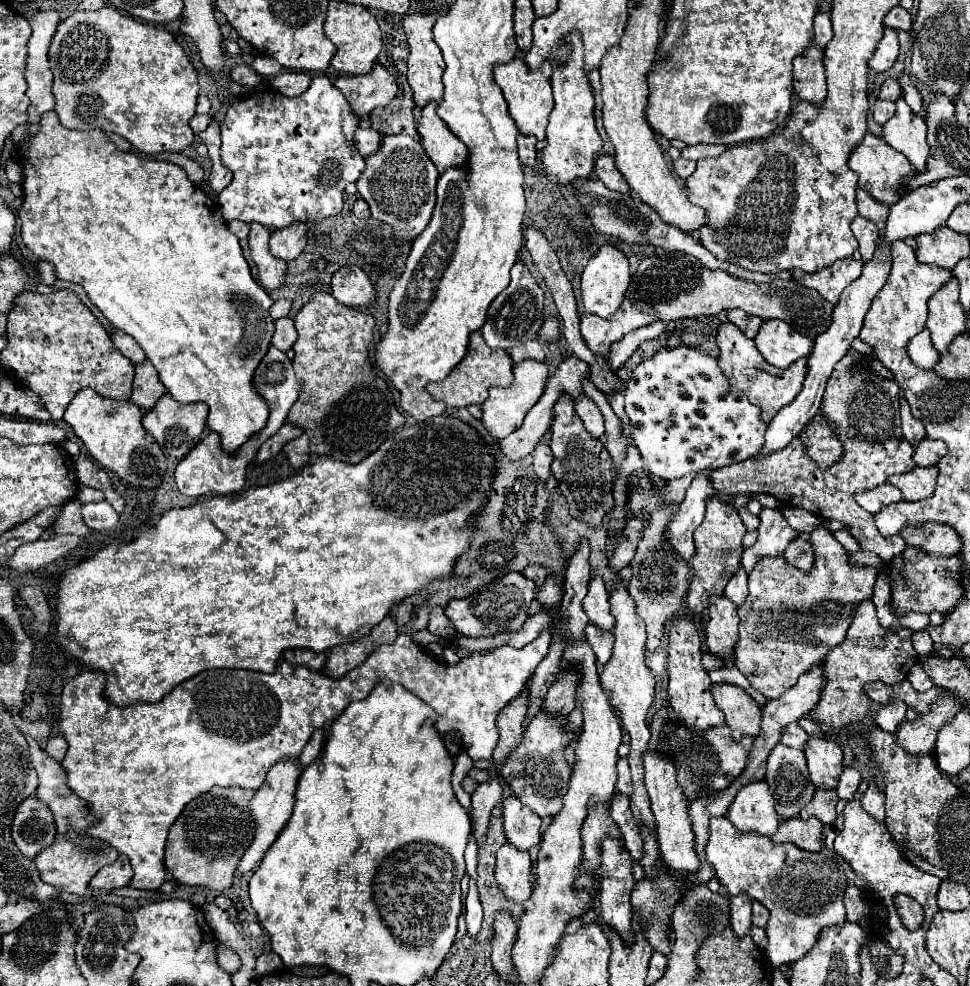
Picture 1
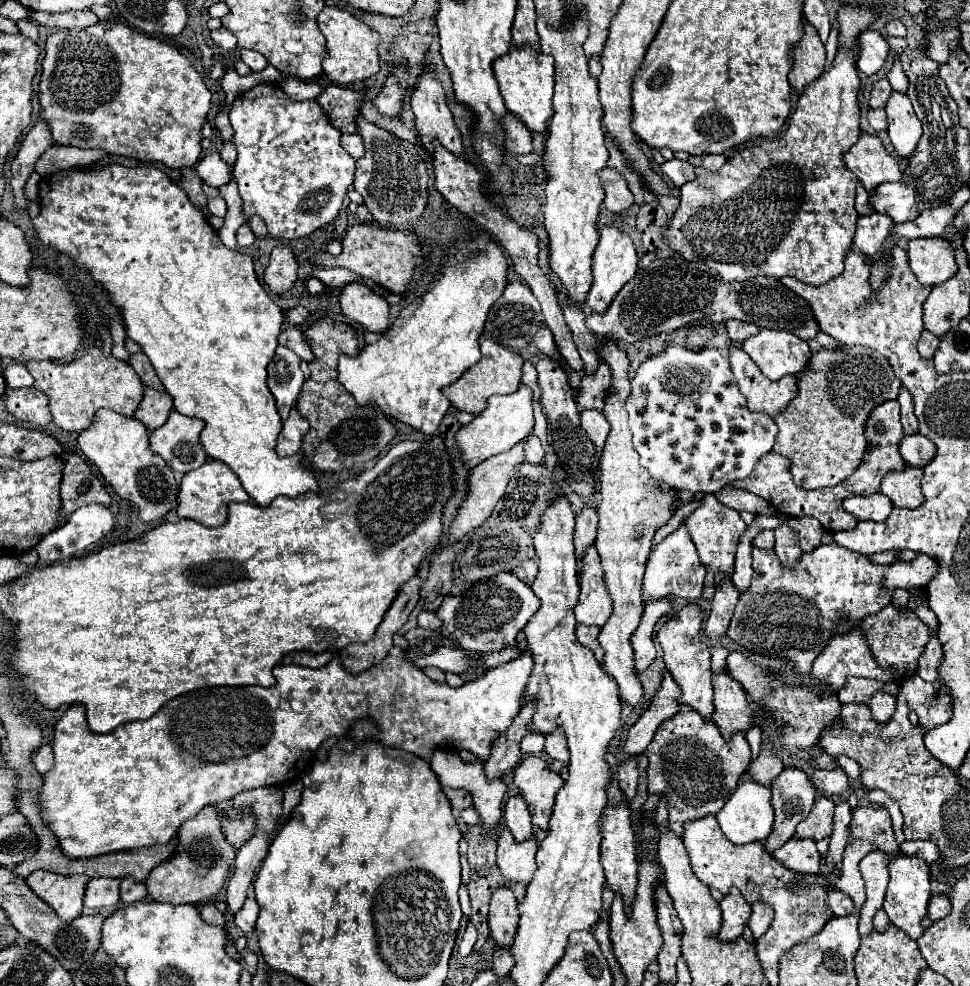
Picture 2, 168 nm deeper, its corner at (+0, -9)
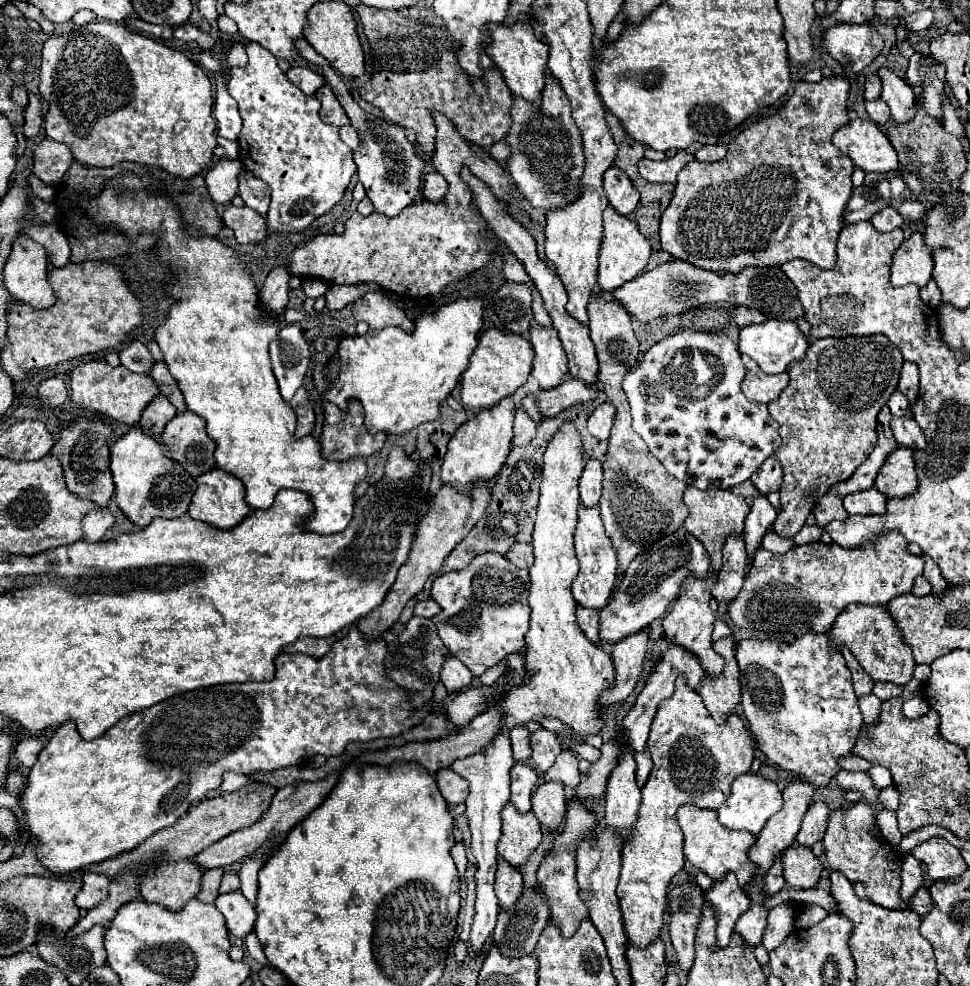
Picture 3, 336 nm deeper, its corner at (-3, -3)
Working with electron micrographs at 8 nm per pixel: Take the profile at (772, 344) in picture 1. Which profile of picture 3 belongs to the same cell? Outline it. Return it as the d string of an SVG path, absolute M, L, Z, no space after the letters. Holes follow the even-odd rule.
M766 320L762 324L750 324L740 330L738 348L742 354L756 360L756 364L766 374L782 374L794 360L804 360L808 350L808 340L800 332L796 322L782 322L782 320Z

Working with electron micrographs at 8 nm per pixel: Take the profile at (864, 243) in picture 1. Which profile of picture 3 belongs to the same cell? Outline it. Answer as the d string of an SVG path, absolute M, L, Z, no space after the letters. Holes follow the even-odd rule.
M884 208L880 212L876 212L872 218L870 218L870 224L878 230L878 232L892 232L894 228L900 228L904 224L902 216L894 210L894 208Z

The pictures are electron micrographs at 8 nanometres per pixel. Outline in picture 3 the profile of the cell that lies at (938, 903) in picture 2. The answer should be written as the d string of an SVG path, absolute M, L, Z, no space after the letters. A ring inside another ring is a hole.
M858 802L852 808L846 808L846 812L834 810L826 836L824 836L824 846L826 846L826 864L830 870L840 870L850 882L862 882L866 886L866 894L874 904L880 904L884 908L912 908L920 916L926 916L932 910L932 898L928 888L920 888L916 896L910 900L910 904L904 904L898 896L900 888L900 862L902 858L890 858L890 844L882 838L878 826L876 826L876 816L872 814L870 804Z

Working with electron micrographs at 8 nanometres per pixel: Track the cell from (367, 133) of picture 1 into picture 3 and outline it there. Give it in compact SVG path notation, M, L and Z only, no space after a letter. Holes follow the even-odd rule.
M352 126L340 128L340 138L342 138L342 142L344 142L346 146L350 146L352 150L356 150L356 148L358 148L358 144L360 144L360 140L358 140L358 134L356 134L356 130L354 130Z

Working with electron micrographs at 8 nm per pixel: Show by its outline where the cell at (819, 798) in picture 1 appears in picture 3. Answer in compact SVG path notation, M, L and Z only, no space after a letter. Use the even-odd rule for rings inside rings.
M814 802L802 820L802 828L796 836L796 842L804 846L820 842L826 834L828 822L830 822L830 808L824 802Z

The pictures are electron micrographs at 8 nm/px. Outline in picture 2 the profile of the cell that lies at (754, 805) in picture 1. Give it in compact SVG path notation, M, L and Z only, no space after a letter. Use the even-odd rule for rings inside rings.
M749 780L739 782L733 796L727 800L725 808L717 814L717 822L725 834L725 838L733 844L749 844L749 842L763 842L773 826L773 806L771 806L771 790Z

